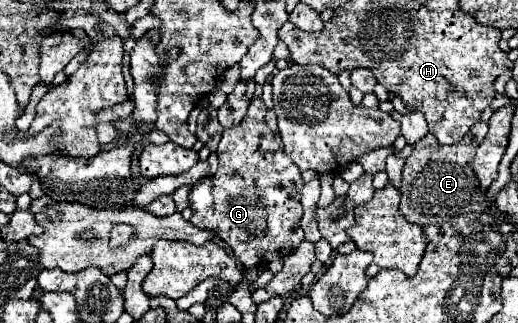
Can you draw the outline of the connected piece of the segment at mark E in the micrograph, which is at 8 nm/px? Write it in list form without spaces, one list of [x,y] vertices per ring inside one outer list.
[[[487,123],[475,125],[463,141],[455,145],[441,145],[431,133],[415,143],[411,157],[405,161],[403,167],[403,185],[401,185],[401,215],[419,227],[431,223],[443,223],[451,217],[463,213],[495,213],[495,207],[487,199],[487,191],[481,189],[475,173],[469,167],[469,161],[475,157],[477,145],[487,135]]]

